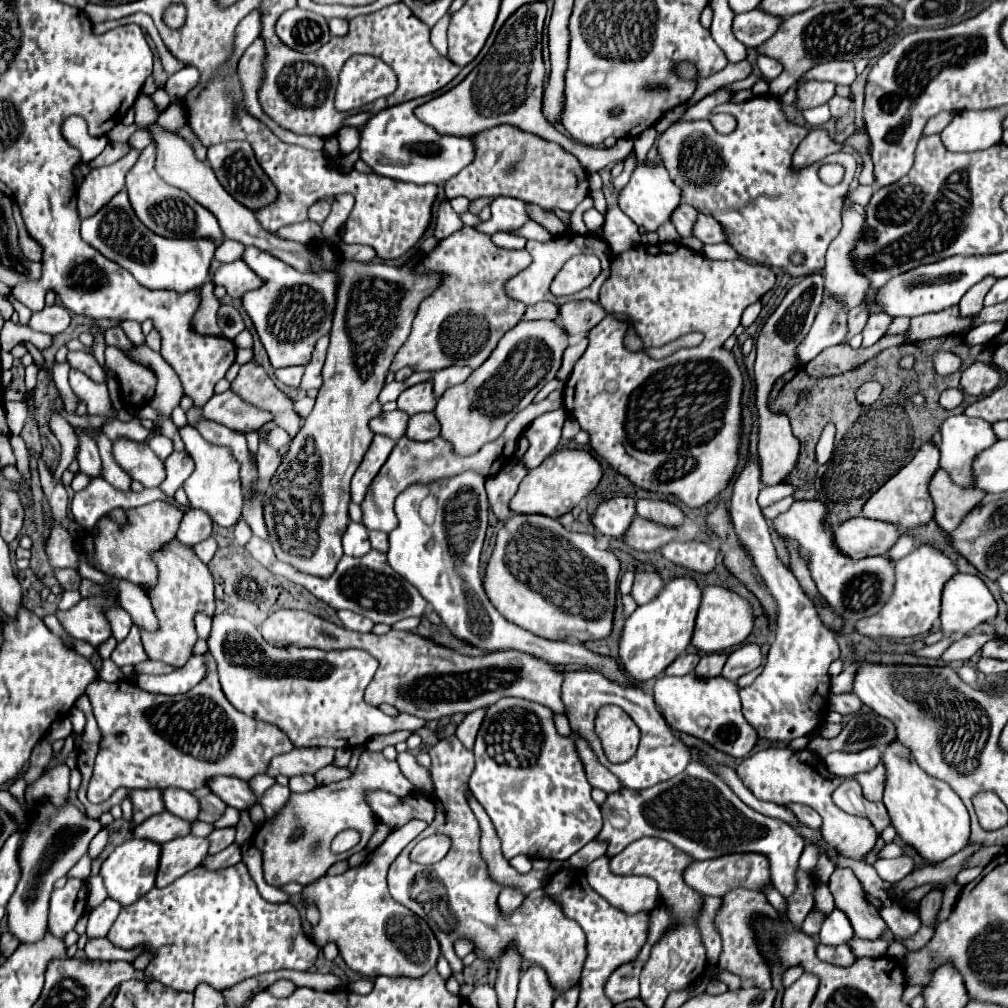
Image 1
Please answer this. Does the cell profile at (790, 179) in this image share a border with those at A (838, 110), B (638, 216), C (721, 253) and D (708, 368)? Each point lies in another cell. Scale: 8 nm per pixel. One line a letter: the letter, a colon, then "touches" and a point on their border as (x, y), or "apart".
A: apart
B: touches (670, 179)
C: touches (733, 248)
D: touches (755, 262)

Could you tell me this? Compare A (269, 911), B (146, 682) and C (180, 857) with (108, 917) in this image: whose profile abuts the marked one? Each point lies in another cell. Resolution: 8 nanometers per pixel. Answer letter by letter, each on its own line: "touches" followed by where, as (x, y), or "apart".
A: touches (114, 921)
B: apart
C: apart

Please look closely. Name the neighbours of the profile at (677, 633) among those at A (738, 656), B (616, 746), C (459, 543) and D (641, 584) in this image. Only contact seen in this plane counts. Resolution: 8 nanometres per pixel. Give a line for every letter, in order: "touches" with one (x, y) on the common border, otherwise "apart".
A: apart
B: apart
C: touches (622, 669)
D: touches (653, 598)

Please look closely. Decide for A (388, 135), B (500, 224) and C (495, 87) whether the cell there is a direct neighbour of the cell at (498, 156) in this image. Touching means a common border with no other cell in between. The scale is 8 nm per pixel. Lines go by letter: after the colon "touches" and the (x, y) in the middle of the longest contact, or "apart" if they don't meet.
A: touches (467, 164)
B: touches (511, 196)
C: touches (538, 136)

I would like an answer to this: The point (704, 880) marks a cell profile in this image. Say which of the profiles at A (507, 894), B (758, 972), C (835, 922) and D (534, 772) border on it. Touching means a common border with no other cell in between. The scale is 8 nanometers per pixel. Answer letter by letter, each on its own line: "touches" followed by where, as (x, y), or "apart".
A: apart
B: touches (742, 886)
C: apart
D: apart

